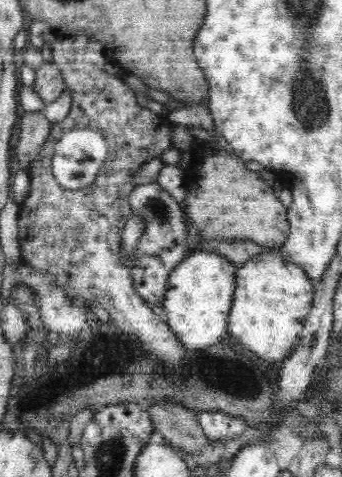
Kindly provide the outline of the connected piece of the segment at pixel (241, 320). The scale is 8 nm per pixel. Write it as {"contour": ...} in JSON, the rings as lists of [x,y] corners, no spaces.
{"contour":[[[278,250],[263,251],[237,267],[227,336],[264,360],[288,358],[297,345],[313,300],[311,278],[299,265],[285,261]]]}

